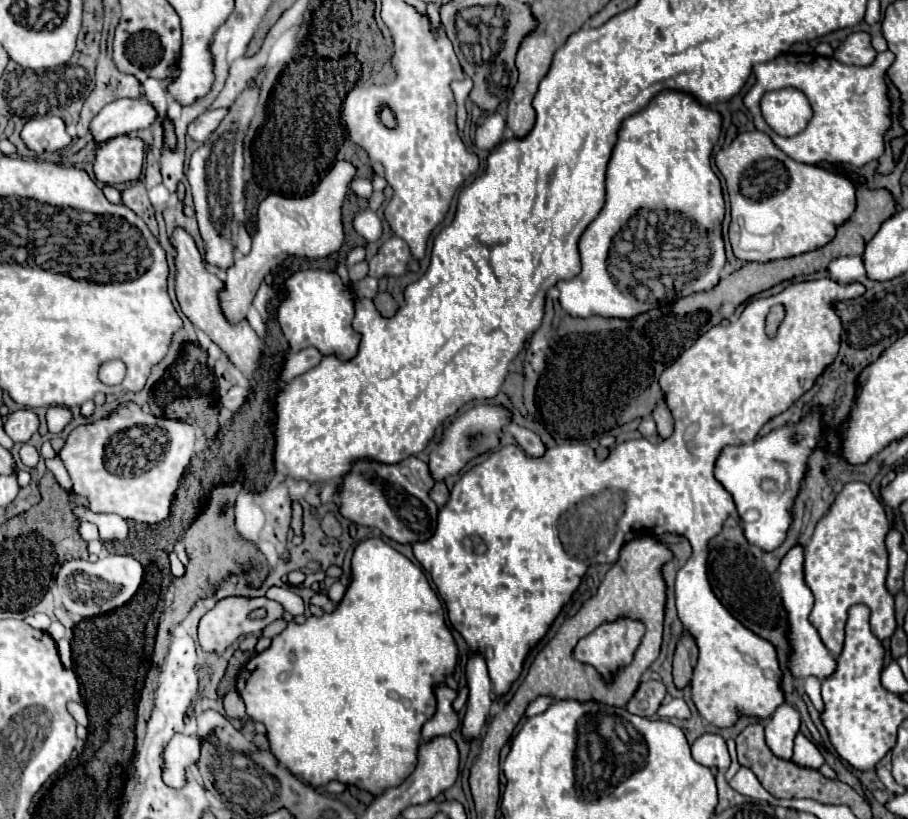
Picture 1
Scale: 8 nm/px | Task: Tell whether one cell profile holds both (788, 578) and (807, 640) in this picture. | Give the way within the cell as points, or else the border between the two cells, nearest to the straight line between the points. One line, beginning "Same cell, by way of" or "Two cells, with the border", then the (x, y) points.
Same cell, by way of (798, 628)

